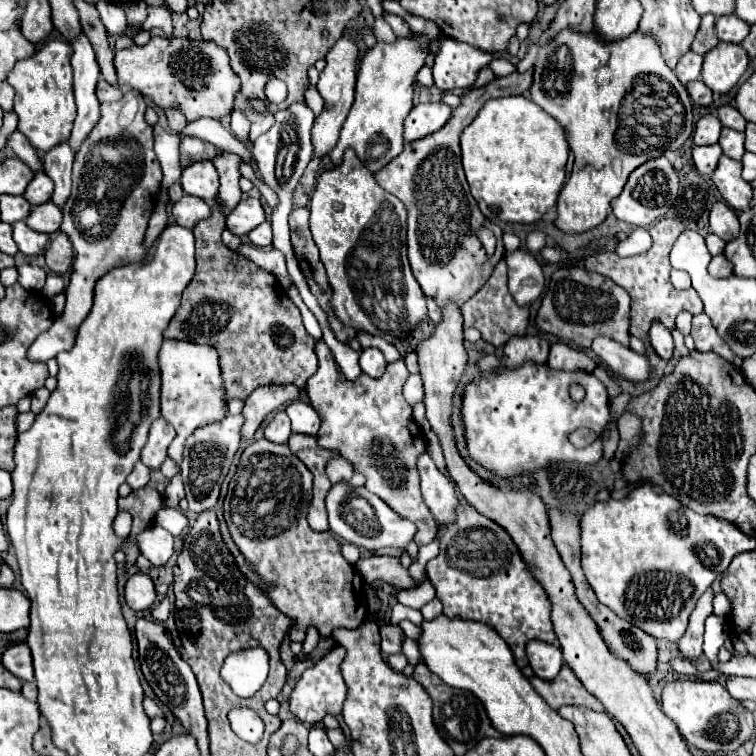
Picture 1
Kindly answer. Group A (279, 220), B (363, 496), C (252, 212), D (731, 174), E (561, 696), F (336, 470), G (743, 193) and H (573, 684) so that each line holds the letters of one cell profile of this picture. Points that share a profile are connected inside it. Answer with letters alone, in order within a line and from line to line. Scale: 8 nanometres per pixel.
A
B
C
D G
E H
F

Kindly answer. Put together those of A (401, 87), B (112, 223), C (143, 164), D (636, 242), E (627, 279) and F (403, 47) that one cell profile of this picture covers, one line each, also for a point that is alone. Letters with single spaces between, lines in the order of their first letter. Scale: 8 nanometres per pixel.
A F
B C
D
E

